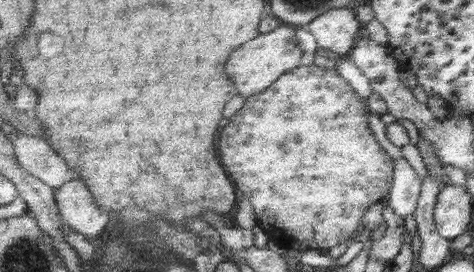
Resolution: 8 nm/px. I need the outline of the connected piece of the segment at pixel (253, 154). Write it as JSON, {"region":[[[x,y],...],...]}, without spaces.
{"region":[[[314,63],[302,64],[290,72],[280,76],[264,94],[248,98],[246,106],[232,118],[230,126],[222,128],[220,132],[220,158],[226,170],[230,172],[230,178],[238,184],[238,188],[252,200],[256,214],[259,218],[259,226],[268,236],[272,236],[278,244],[284,248],[294,248],[294,250],[306,251],[308,249],[333,249],[344,245],[350,238],[362,235],[362,221],[369,209],[380,203],[386,203],[389,193],[393,188],[395,176],[395,164],[392,157],[388,155],[382,147],[373,130],[370,127],[370,110],[366,100],[352,88],[346,78],[342,78],[338,69],[325,69],[316,66]]]}

